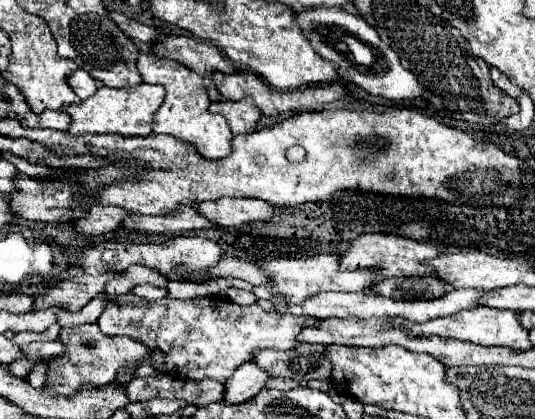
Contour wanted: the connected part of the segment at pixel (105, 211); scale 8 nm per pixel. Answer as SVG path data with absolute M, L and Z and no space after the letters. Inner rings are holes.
M97 205L97 209L89 213L89 217L77 219L75 225L79 231L87 235L103 235L103 233L111 233L119 229L123 225L123 219L129 215L131 213L127 209L117 205Z

